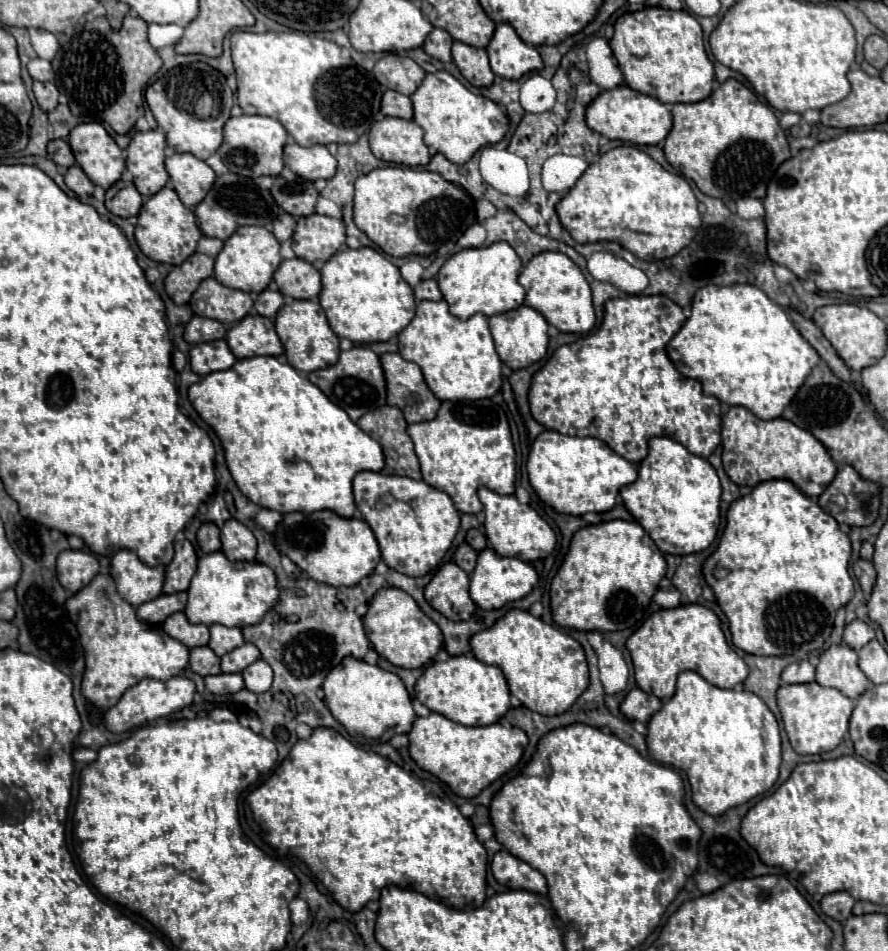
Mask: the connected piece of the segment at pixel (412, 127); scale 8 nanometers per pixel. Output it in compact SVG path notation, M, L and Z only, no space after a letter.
M385 116L371 126L369 144L379 160L401 166L427 166L431 158L423 142L423 130L413 120Z

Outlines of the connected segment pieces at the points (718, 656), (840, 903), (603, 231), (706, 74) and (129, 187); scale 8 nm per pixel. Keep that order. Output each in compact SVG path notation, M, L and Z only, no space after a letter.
M701 604L653 612L643 626L629 636L625 646L633 660L637 686L647 694L661 698L661 702L667 702L675 694L675 680L683 670L693 670L719 688L733 688L749 674L747 664L727 646L715 612Z
M833 892L833 894L823 896L823 900L821 900L821 910L823 910L829 918L845 924L845 920L851 916L853 904L855 904L855 900L851 898L849 892Z
M619 146L605 152L597 162L591 162L583 176L575 182L575 186L559 200L555 210L561 226L569 230L575 242L617 242L633 252L637 258L657 262L663 258L671 258L693 240L697 228L701 226L697 204L699 202L683 176L663 170L651 156L635 146Z
M647 6L637 12L627 12L617 18L615 32L609 40L609 46L613 50L613 56L625 76L625 84L631 90L649 94L665 104L677 104L677 102L701 102L711 94L715 70L711 60L707 58L705 46L703 46L703 30L697 22L697 18L685 10L665 10L661 6Z
M117 180L111 188L107 188L105 192L105 206L111 214L121 216L121 218L129 218L129 216L137 216L139 208L141 208L143 200L141 194L137 192L137 188L133 186L133 182L125 182L125 180Z

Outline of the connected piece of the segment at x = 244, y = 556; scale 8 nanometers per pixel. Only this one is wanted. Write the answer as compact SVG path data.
M227 520L225 526L221 528L221 544L223 544L223 554L237 562L237 560L255 560L257 552L257 540L253 532L243 526L237 520Z

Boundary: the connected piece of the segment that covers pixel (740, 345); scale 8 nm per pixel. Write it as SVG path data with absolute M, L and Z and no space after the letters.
M751 284L703 286L697 290L691 304L691 316L667 344L667 354L683 376L695 378L703 384L705 394L715 396L729 406L743 406L761 420L779 418L801 382L805 382L811 368L819 362L819 354L799 334L785 310Z

